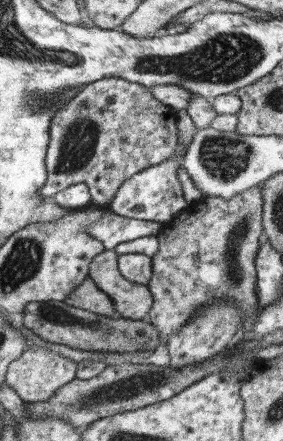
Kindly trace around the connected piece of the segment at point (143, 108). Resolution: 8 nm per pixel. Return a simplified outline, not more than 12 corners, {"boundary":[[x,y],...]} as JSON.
{"boundary":[[121,78],[85,84],[50,119],[52,197],[86,183],[103,207],[167,158],[187,205],[175,112]]}

